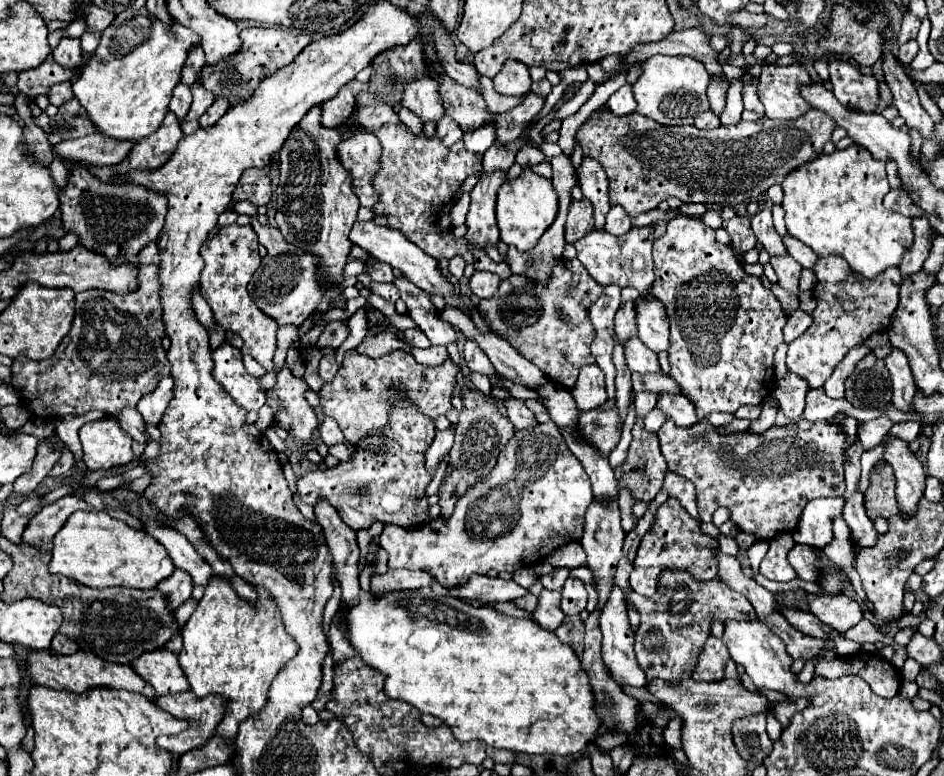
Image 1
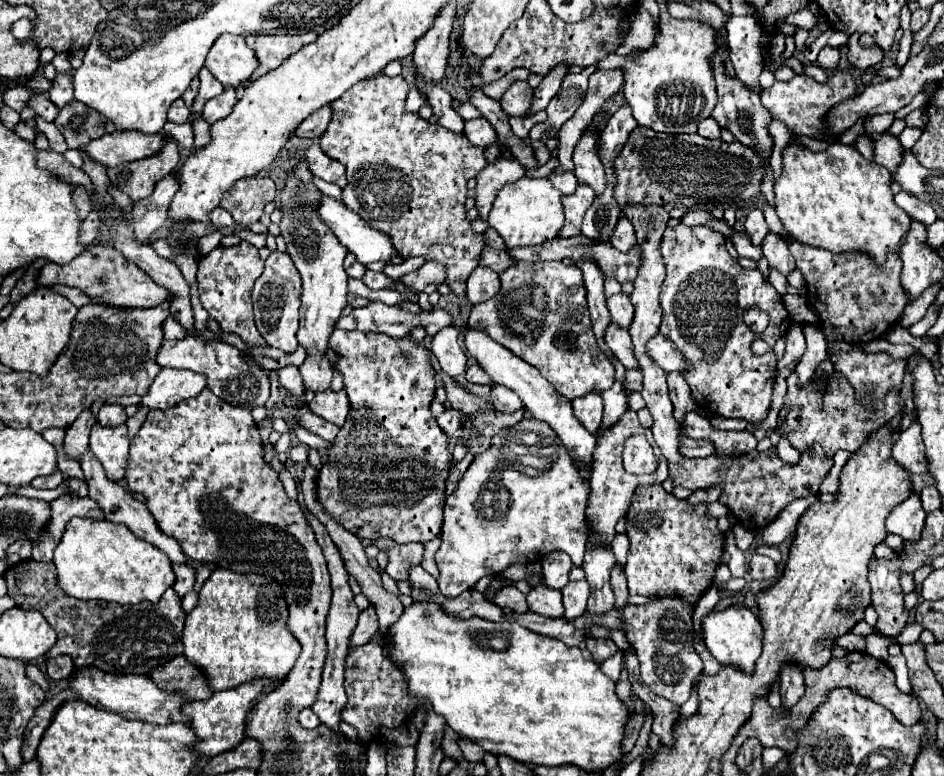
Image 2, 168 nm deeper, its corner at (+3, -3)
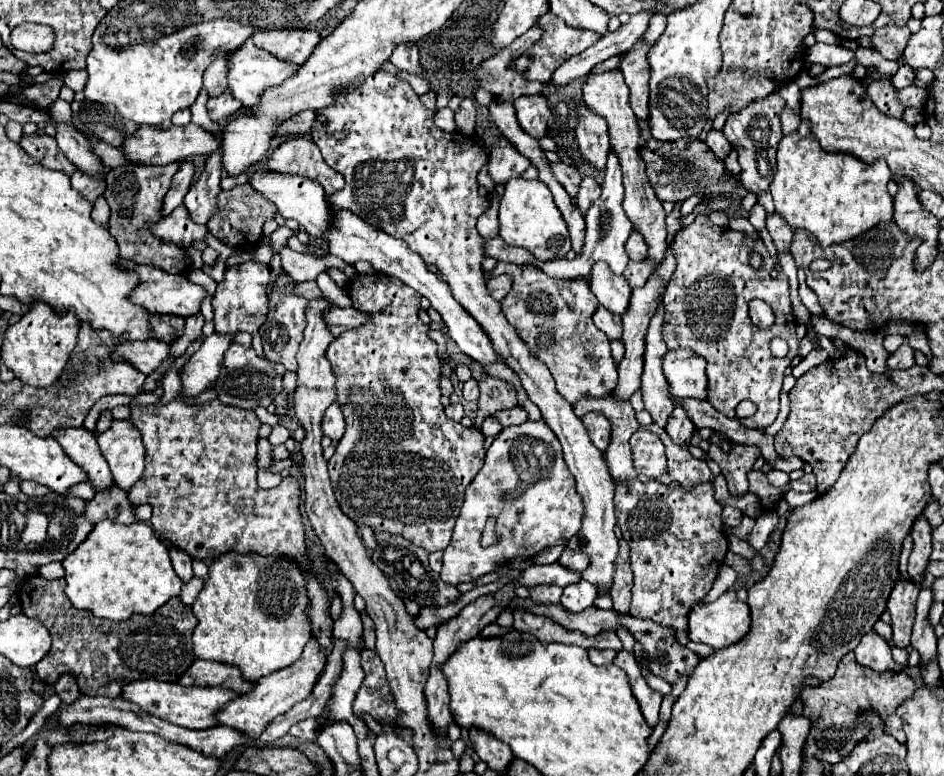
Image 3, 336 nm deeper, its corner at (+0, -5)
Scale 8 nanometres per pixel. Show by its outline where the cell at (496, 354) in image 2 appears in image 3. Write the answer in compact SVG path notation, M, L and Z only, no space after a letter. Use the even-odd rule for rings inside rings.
M333 206L333 226L331 230L323 236L325 240L329 240L329 250L333 256L339 256L341 260L345 260L347 264L355 264L359 260L367 260L377 272L385 272L391 278L399 278L403 284L415 288L421 296L429 298L431 306L441 314L449 336L457 342L457 346L461 348L463 354L471 356L473 360L477 360L481 366L489 366L495 362L503 362L503 358L499 358L495 354L495 348L491 346L491 340L483 334L483 328L475 322L475 318L471 314L467 314L467 310L451 296L451 290L447 286L447 282L443 282L437 274L429 272L425 268L425 262L419 258L419 254L411 252L407 248L407 244L403 240L391 238L389 234L385 234L383 230L377 230L373 226L367 226L361 218L355 218L351 212L341 210L337 206Z

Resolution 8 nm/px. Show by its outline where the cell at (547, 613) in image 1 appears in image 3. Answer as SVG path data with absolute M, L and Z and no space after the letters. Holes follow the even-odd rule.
M535 586L535 588L528 588L529 596L533 602L551 602L551 604L559 604L561 598L561 588L559 586Z

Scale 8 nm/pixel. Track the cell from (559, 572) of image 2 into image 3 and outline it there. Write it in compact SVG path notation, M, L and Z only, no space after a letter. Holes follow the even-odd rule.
M565 548L563 550L563 554L559 556L559 560L557 560L559 564L563 564L567 570L573 570L573 572L583 572L585 568L587 568L587 556L585 554L581 554L581 552L575 552L575 550L569 550L569 548Z

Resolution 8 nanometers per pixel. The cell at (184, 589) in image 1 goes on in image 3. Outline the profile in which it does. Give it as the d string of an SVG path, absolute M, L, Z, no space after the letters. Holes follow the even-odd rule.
M171 548L171 562L173 562L173 570L177 572L177 576L183 580L183 582L189 582L193 578L193 558L189 554L185 554L183 550L177 550L177 548Z

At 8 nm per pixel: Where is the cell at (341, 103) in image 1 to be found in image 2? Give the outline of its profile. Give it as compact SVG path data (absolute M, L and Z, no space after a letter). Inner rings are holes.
M324 106L320 110L316 110L308 118L304 118L304 122L294 130L294 136L298 136L298 138L310 138L310 140L320 138L320 132L324 132L326 126L328 126L328 122L330 122L330 116L332 116L330 112L332 112L330 106Z

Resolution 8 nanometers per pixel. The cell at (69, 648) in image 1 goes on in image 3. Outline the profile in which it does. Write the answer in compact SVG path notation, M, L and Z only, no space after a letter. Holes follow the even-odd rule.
M61 674L59 680L55 682L55 692L61 696L61 700L65 704L71 704L77 696L79 696L79 688L77 688L77 682L71 674Z

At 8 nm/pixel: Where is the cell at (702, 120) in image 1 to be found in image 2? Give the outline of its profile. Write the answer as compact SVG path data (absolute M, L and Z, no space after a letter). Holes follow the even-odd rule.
M706 118L698 124L698 134L704 138L710 138L710 140L718 140L720 138L720 126L716 124L714 118Z

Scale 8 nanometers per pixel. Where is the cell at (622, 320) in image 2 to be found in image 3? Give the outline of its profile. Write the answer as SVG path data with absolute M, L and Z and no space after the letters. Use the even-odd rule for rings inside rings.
M597 262L593 266L589 286L601 306L619 316L627 312L631 300L631 288L627 280L623 276L615 276L605 262Z

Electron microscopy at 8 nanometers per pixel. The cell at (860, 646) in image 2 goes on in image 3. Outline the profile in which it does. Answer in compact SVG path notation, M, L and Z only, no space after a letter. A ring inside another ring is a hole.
M869 632L861 638L859 646L855 648L855 658L859 664L869 666L877 672L883 672L883 670L899 672L901 670L901 666L891 658L889 644L881 636L877 636L875 632Z

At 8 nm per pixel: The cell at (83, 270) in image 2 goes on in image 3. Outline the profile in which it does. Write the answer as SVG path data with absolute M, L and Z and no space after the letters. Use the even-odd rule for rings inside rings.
M119 258L117 262L119 268L127 270L127 272L135 272L139 276L139 284L133 288L131 292L131 302L137 304L137 306L143 306L145 310L149 312L157 312L157 314L175 314L175 316L191 316L191 314L197 314L199 312L199 306L201 306L201 300L207 296L207 292L189 282L187 276L183 274L169 274L165 270L159 270L155 266L145 266L145 264L135 264L135 262L127 262L123 258Z

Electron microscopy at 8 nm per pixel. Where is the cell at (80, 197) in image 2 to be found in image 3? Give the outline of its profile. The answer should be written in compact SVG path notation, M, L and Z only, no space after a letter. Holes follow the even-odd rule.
M77 170L77 172L71 176L71 186L73 186L83 198L87 198L91 204L95 204L95 200L101 198L101 196L103 196L103 190L105 190L103 180L95 180L95 178L87 176L87 174L81 172L81 170Z

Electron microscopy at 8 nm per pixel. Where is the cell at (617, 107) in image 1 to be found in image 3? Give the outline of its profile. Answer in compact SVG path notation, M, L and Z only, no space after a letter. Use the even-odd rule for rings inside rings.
M611 150L607 156L607 166L605 166L605 178L601 184L601 198L589 208L589 212L585 214L585 222L587 222L587 236L585 236L585 246L583 252L575 258L575 260L551 260L539 264L543 268L543 272L547 272L553 278L587 278L590 276L592 266L595 262L603 260L609 264L609 268L613 270L613 274L623 274L629 258L627 252L623 248L625 240L629 238L629 234L633 232L633 224L629 222L621 202L623 202L623 182L621 182L621 170L619 170L619 158L615 158L615 152Z

